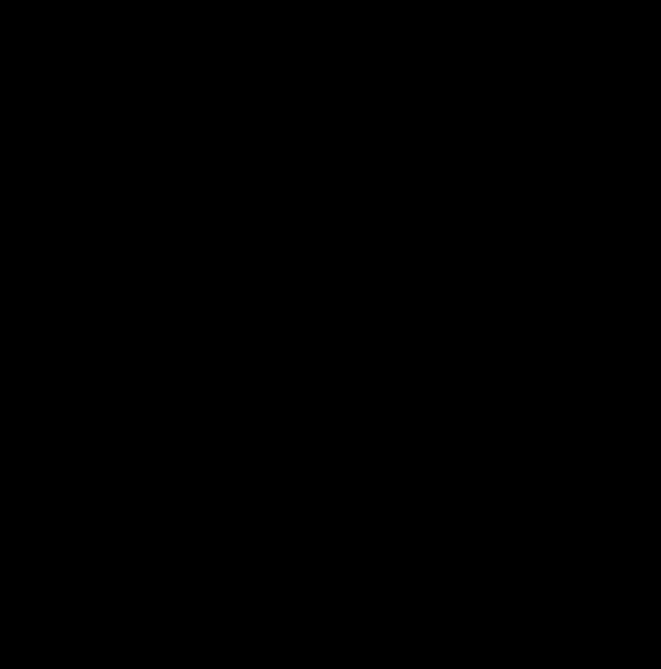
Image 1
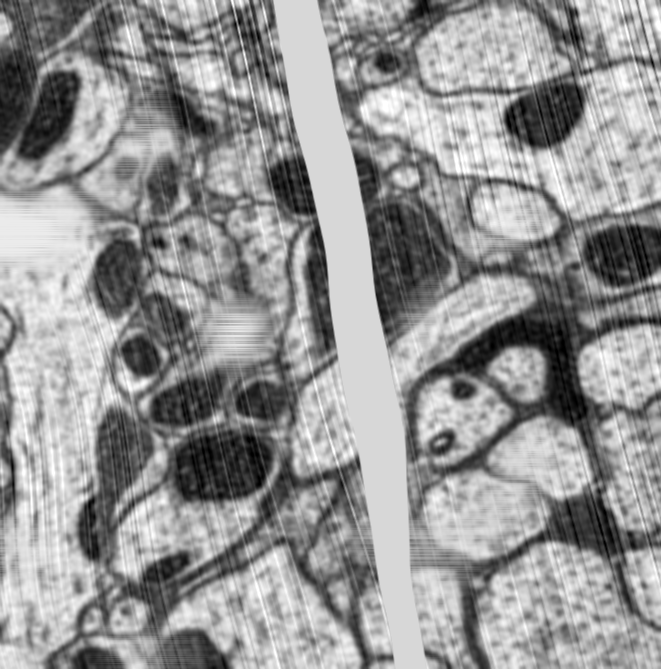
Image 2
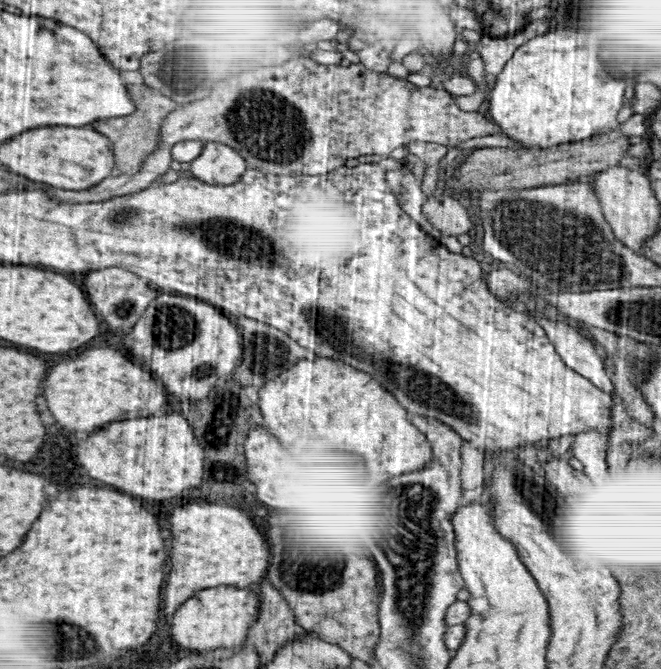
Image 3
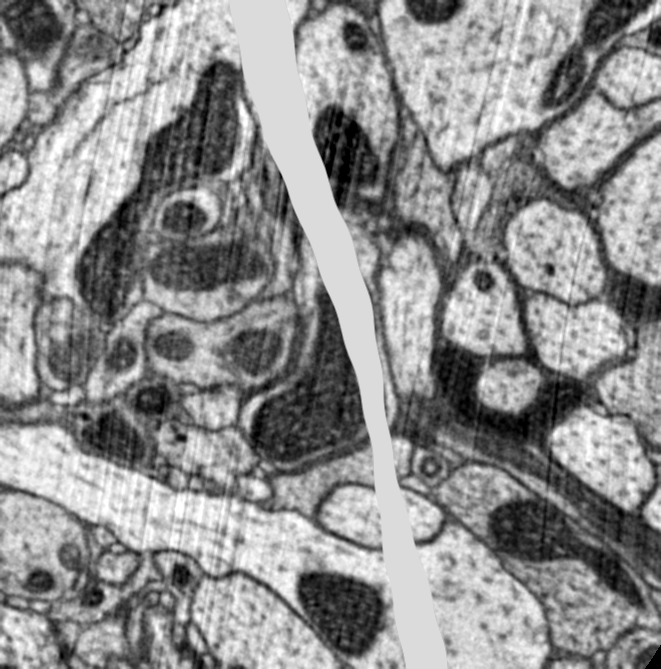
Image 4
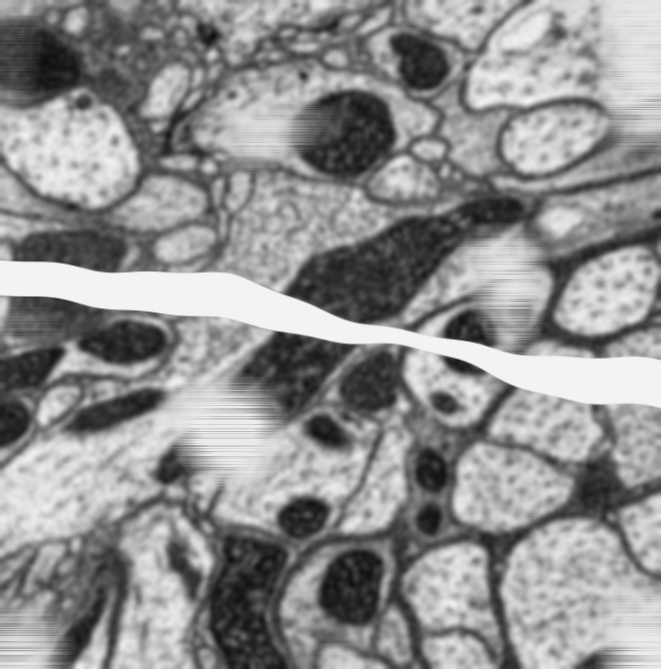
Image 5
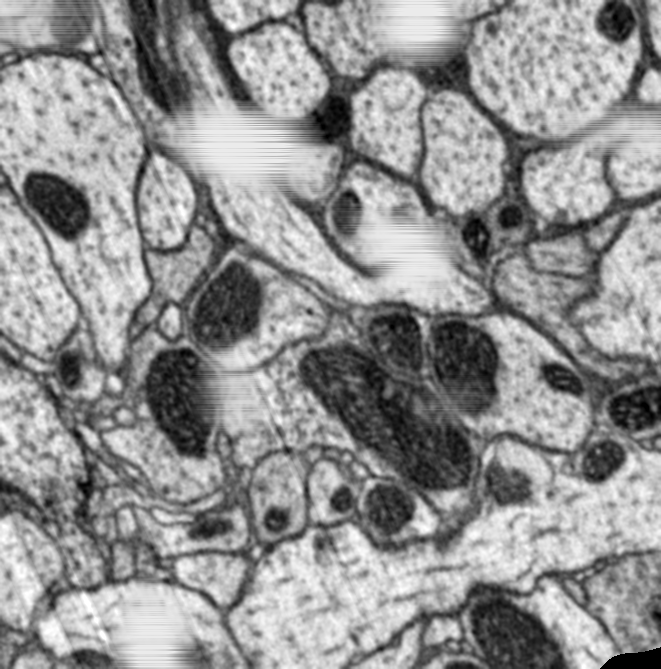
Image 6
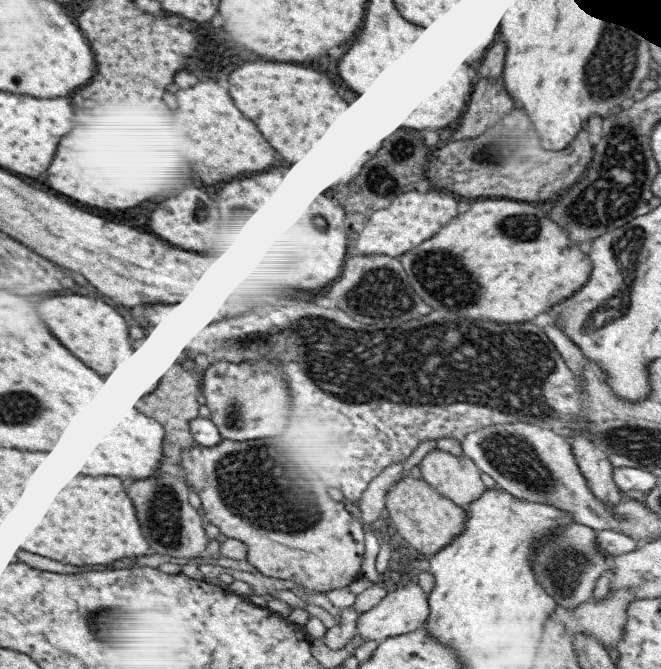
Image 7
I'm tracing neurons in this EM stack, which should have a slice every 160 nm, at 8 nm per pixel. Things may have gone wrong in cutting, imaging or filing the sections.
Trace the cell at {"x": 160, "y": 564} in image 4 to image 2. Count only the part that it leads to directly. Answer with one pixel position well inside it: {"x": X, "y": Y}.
{"x": 385, "y": 67}

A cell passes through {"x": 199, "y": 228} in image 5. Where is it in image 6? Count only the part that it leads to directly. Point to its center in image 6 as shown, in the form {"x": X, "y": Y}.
{"x": 332, "y": 491}

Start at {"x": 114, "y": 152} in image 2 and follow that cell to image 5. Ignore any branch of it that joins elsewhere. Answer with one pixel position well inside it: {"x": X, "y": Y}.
{"x": 170, "y": 86}

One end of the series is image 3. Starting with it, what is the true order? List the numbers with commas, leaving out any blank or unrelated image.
3, 5, 7, 6, 2, 4

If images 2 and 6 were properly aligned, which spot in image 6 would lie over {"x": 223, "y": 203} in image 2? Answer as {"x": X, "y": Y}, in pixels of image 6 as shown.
{"x": 229, "y": 460}

